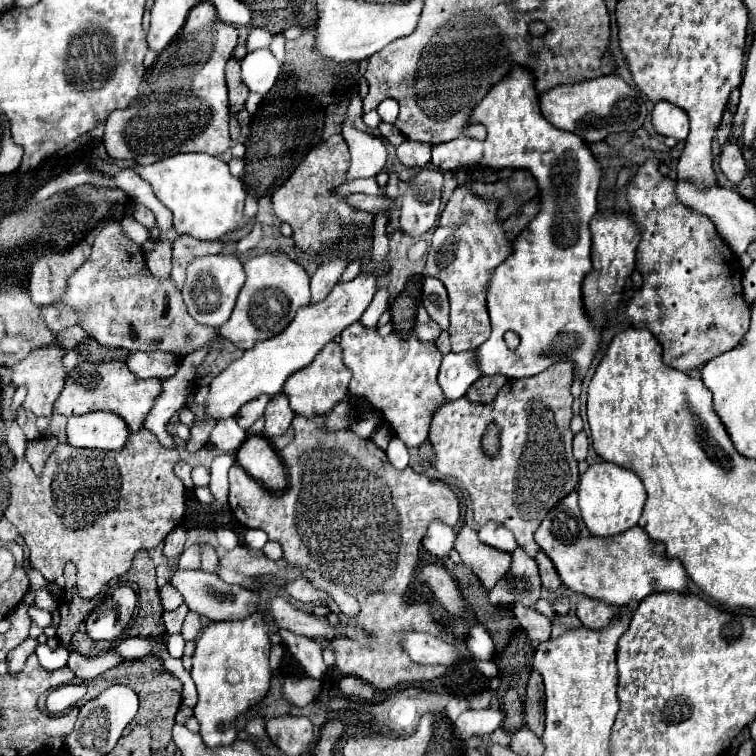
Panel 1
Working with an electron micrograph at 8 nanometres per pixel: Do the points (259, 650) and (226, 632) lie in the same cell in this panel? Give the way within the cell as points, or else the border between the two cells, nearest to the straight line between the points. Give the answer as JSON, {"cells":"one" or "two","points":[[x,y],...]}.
{"cells":"one","points":[[257,655],[227,650]]}

